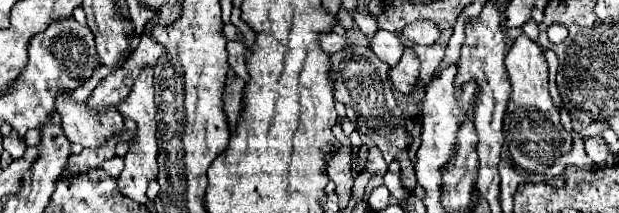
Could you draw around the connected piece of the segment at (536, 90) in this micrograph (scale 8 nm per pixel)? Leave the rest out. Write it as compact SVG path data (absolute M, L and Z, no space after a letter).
M525 34L519 36L513 48L505 56L507 74L511 78L511 96L505 114L503 134L509 146L509 156L527 172L543 174L555 162L555 158L571 152L571 134L559 122L559 110L555 108L553 98L549 96L549 78L547 62L541 54L537 42L529 40Z

